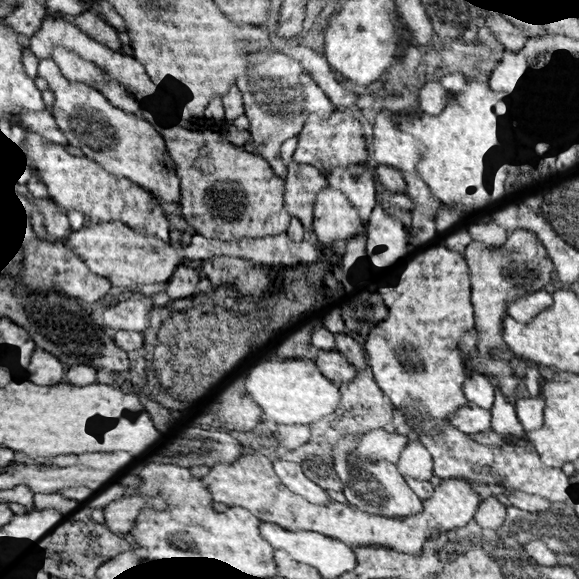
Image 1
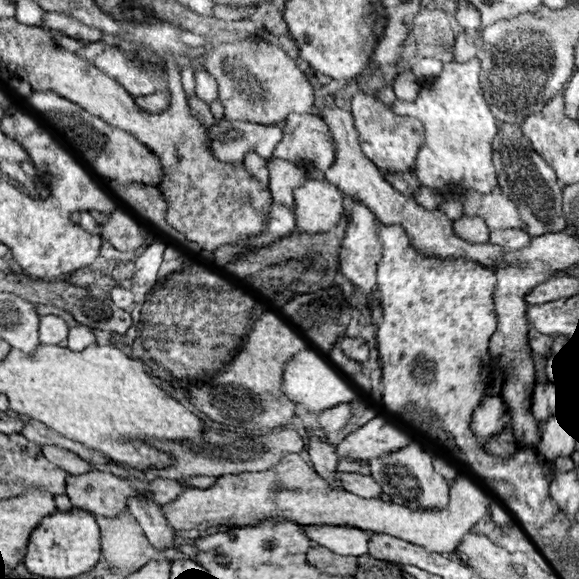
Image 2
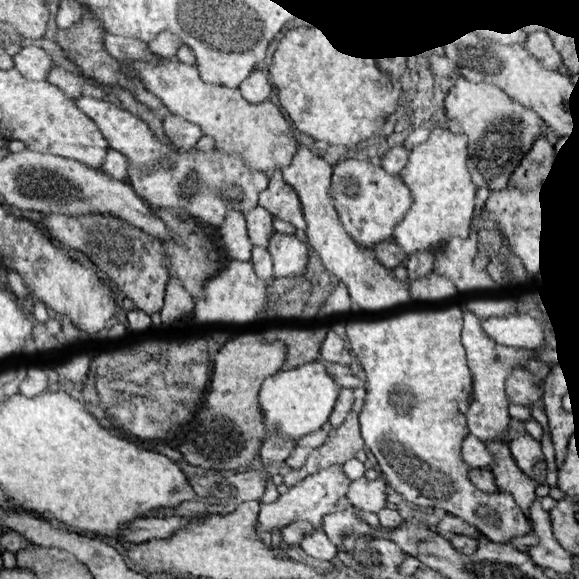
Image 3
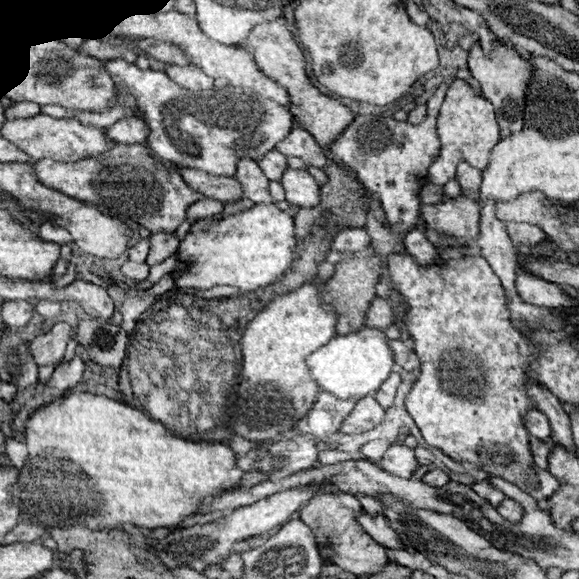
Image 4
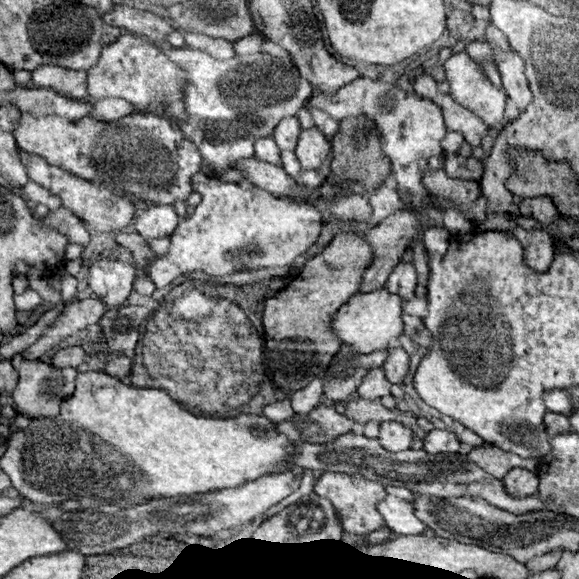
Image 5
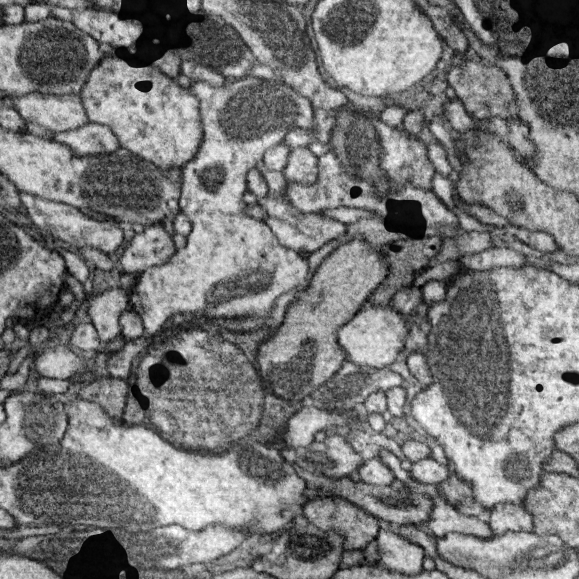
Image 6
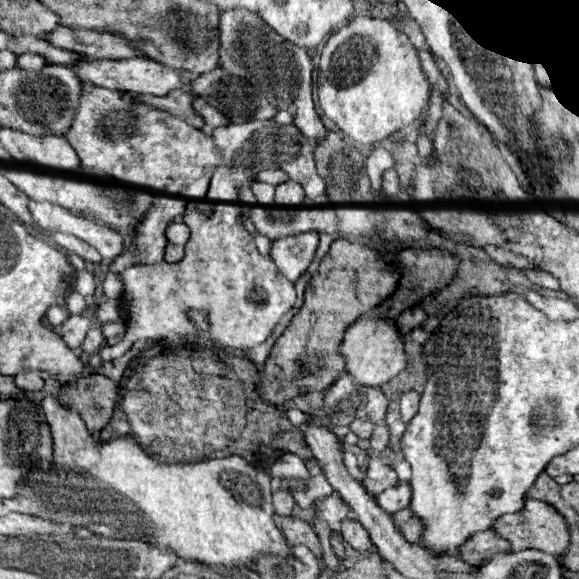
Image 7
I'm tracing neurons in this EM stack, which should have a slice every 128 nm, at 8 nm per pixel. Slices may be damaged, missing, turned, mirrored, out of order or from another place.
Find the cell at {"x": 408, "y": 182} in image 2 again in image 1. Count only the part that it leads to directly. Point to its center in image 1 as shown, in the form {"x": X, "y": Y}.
{"x": 391, "y": 180}

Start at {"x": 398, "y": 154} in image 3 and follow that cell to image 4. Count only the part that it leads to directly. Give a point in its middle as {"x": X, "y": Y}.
{"x": 418, "y": 115}

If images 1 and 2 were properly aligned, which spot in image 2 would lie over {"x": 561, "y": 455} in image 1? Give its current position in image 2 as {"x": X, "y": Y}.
{"x": 559, "y": 453}

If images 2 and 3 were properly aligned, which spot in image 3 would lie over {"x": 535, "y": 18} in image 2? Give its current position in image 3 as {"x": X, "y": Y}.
{"x": 516, "y": 77}

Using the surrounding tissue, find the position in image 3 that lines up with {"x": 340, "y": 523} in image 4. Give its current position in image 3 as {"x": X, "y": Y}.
{"x": 303, "y": 560}

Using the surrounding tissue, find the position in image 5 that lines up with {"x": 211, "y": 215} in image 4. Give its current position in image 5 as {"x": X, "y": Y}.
{"x": 229, "y": 191}

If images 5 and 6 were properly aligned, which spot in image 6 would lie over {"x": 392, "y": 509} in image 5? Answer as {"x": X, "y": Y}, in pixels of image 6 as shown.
{"x": 381, "y": 539}

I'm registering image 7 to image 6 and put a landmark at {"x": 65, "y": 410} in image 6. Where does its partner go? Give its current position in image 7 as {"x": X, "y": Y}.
{"x": 50, "y": 409}

